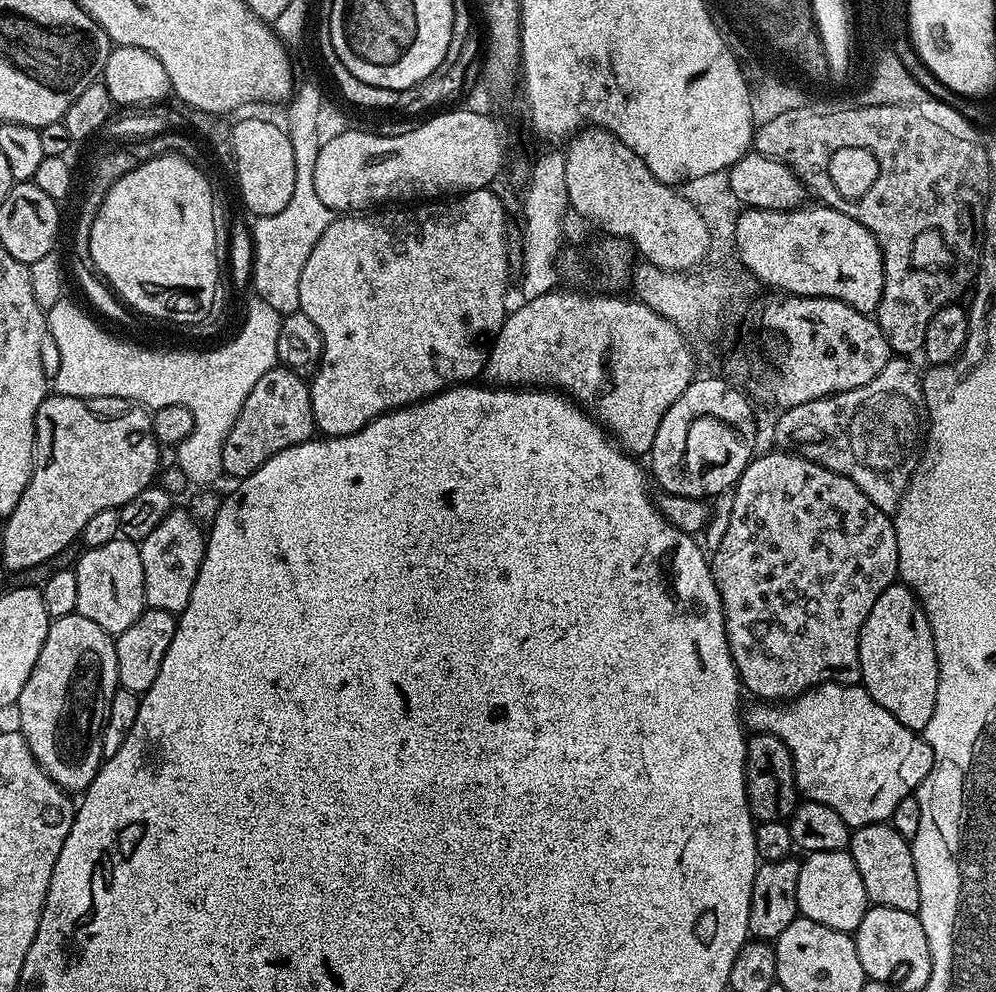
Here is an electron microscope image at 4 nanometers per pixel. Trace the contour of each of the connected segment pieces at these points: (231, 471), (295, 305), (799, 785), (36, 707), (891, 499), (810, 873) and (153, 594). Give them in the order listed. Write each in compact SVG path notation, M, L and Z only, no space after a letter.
M283 366L271 368L262 374L262 378L258 378L246 402L242 402L242 410L234 426L230 426L230 434L226 434L226 442L222 446L225 477L246 477L261 468L267 460L274 458L274 454L313 439L317 426L310 406L308 385L309 381L305 377Z
M318 152L294 153L294 195L290 197L290 203L278 210L278 214L255 217L250 224L253 244L251 287L255 295L270 302L270 306L281 314L300 311L298 278L302 278L302 266L306 266L310 250L314 250L318 238L322 238L326 226L330 226L334 218L326 202L318 198L318 190L314 190L312 160L318 162Z
M818 684L815 688L809 688L808 691L803 692L801 696L796 697L794 700L781 704L756 702L753 705L749 712L747 709L743 713L742 719L753 733L769 732L778 738L782 738L782 742L786 742L794 762L797 793L804 800L822 802L822 806L830 806L830 810L834 810L834 814L838 814L842 818L842 822L848 824L849 829L855 830L867 824L883 824L891 821L894 806L898 806L898 802L902 802L902 798L913 795L926 778L926 774L930 774L932 769L932 751L925 742L923 735L911 732L906 726L902 726L902 722L898 722L898 718L894 718L894 714L890 714L890 710L882 710L882 706L878 706L878 702L874 702L874 698L870 698L870 694L860 684Z
M71 612L68 616L63 616L57 620L52 620L48 625L46 642L42 646L42 654L38 654L38 662L34 662L34 670L30 670L30 678L26 678L26 686L22 686L22 694L16 699L15 711L20 711L20 724L18 730L26 738L38 766L42 766L45 774L55 782L58 787L63 788L69 794L83 793L90 786L90 782L96 777L96 771L100 768L105 759L102 738L104 737L104 727L110 714L110 702L114 698L116 689L120 683L118 678L118 658L116 657L116 641L98 622L90 622L90 618L80 615L79 612Z
M911 359L888 360L886 366L882 366L882 374L866 382L866 386L783 409L776 420L776 440L780 443L777 445L787 445L784 443L792 436L788 428L794 427L796 420L816 420L816 432L808 424L801 426L795 451L850 478L850 482L854 482L854 486L858 486L878 510L895 513L916 467L920 465L928 424L924 381L908 360Z
M809 852L800 860L798 874L798 906L799 915L814 922L822 922L822 926L830 926L839 932L855 933L856 927L867 914L870 901L866 894L866 886L862 886L862 874L858 874L858 866L854 866L851 852Z
M184 510L169 512L166 518L162 518L162 522L158 522L158 526L154 526L151 534L146 534L146 538L139 541L144 575L144 603L147 607L173 614L184 611L202 566L205 543L206 536L201 526Z

